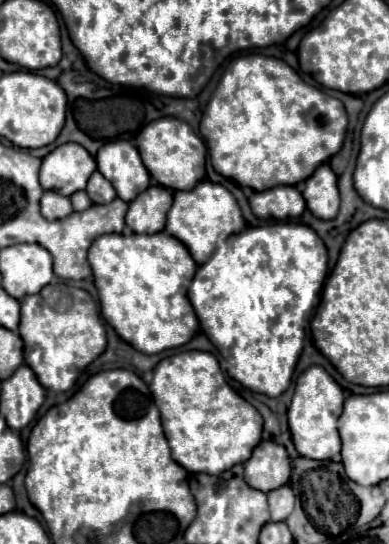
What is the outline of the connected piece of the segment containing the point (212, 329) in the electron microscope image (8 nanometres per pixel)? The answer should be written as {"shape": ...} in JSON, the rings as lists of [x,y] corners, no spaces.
{"shape":[[[265,223],[259,227],[247,227],[241,233],[229,237],[229,241],[225,241],[215,253],[213,257],[201,265],[195,273],[193,285],[189,287],[189,301],[197,313],[197,319],[201,323],[201,331],[209,337],[209,341],[217,347],[217,351],[223,355],[223,359],[227,361],[227,375],[235,381],[239,381],[241,385],[245,385],[247,389],[255,391],[255,393],[263,393],[269,397],[279,397],[291,383],[297,359],[299,359],[303,350],[303,339],[305,339],[306,329],[309,327],[309,321],[313,317],[315,307],[319,305],[319,297],[321,297],[321,289],[327,277],[327,249],[323,245],[323,241],[319,239],[319,235],[301,223]]]}

